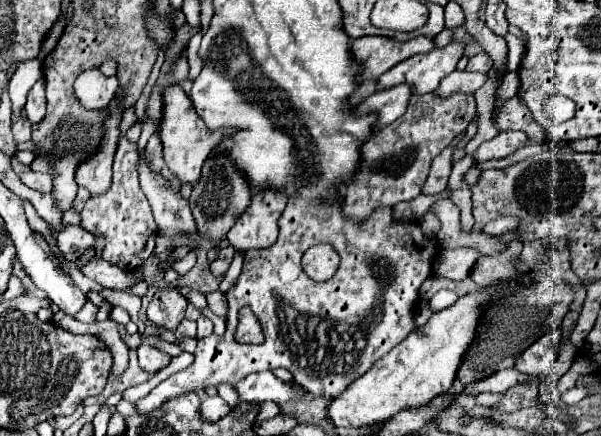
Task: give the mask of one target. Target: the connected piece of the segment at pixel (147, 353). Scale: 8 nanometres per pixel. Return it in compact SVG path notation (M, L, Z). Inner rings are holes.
M139 345L137 355L139 355L141 369L145 369L149 373L157 373L159 369L167 367L171 363L171 359L173 359L171 355L163 353L163 351L159 351L159 349L151 347L151 345Z

